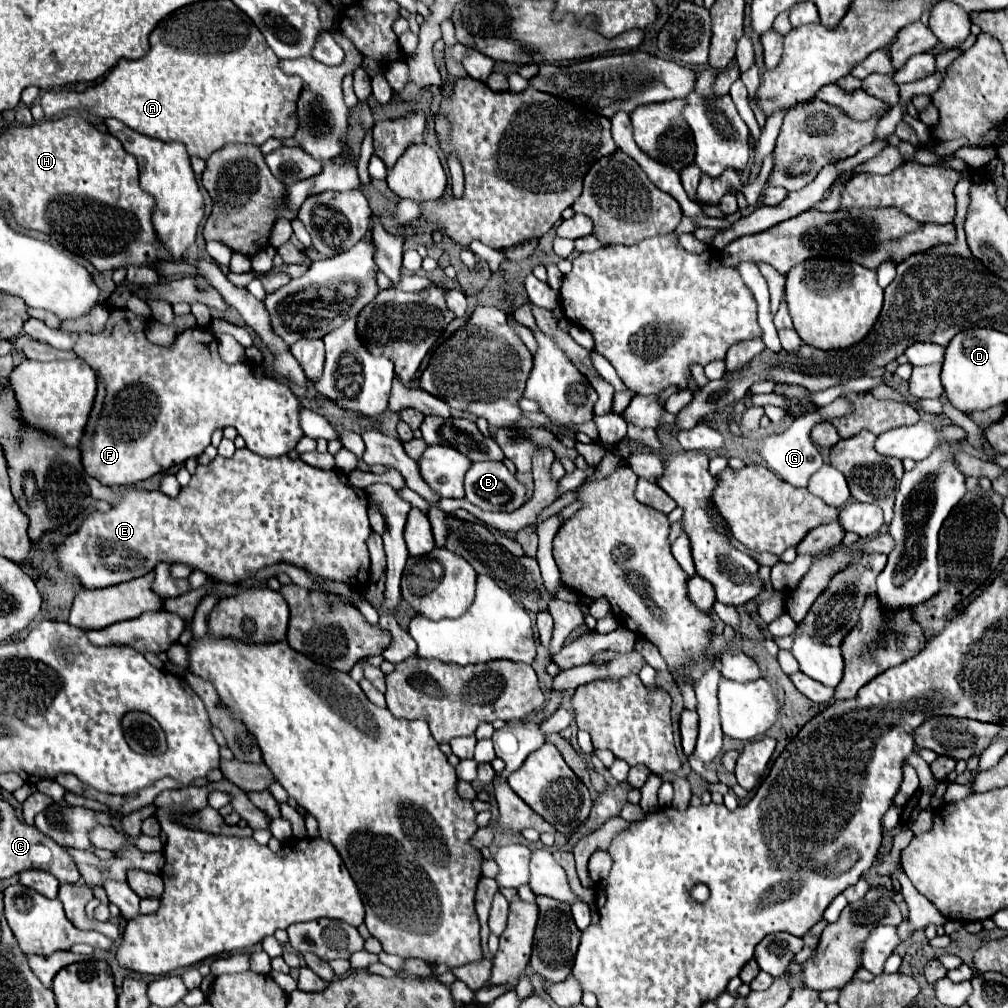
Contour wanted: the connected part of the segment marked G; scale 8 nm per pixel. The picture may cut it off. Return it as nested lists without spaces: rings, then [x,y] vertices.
[[[837,398],[835,402],[831,402],[829,406],[823,406],[823,408],[817,408],[815,412],[809,412],[809,414],[803,414],[799,416],[785,432],[781,434],[771,434],[771,436],[765,436],[761,442],[759,442],[759,450],[761,450],[761,456],[763,460],[767,462],[767,466],[779,476],[783,478],[785,482],[793,484],[793,486],[807,486],[809,478],[821,468],[823,464],[823,458],[819,454],[819,450],[813,446],[811,438],[809,438],[809,432],[815,424],[819,422],[827,422],[827,420],[833,420],[833,418],[843,418],[847,414],[853,412],[853,406],[847,398]]]

